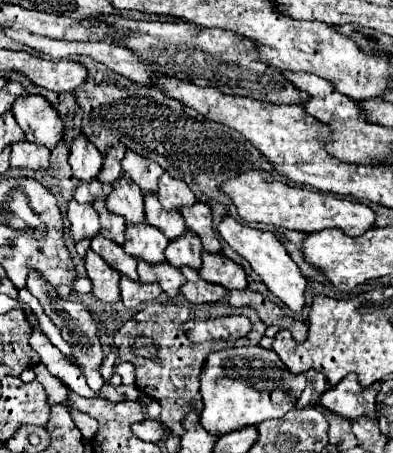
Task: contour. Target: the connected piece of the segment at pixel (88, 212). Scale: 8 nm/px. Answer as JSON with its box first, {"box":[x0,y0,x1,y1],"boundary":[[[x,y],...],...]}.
{"box":[68,199,100,241],"boundary":[[[72,199],[68,203],[68,219],[70,219],[70,235],[74,241],[80,241],[84,237],[92,239],[100,231],[98,215],[92,203],[78,203]]]}

